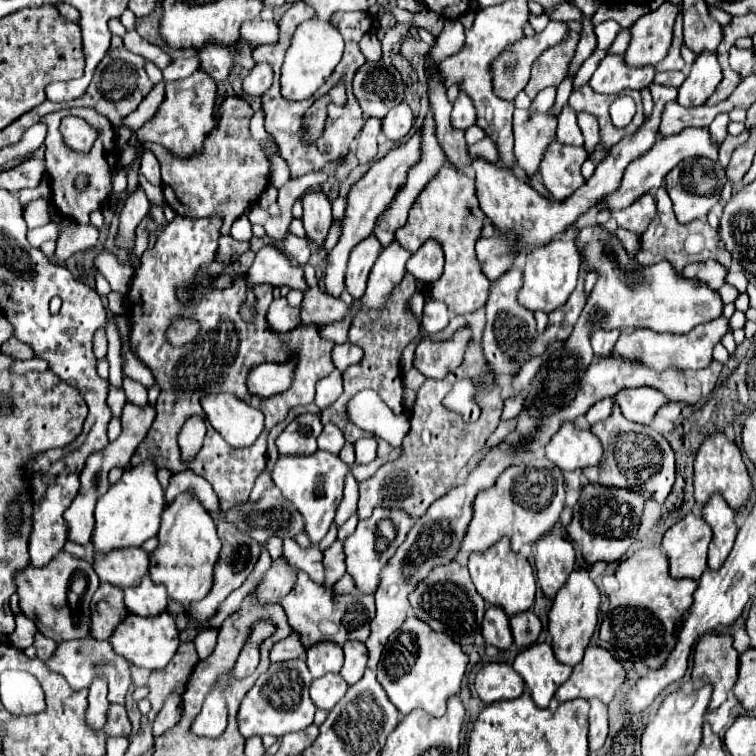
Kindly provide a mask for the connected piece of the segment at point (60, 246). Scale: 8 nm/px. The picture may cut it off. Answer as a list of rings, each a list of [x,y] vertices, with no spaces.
[[[68,222],[62,228],[60,238],[56,242],[56,258],[60,262],[64,262],[70,256],[96,246],[96,242],[98,242],[98,228],[96,226]]]

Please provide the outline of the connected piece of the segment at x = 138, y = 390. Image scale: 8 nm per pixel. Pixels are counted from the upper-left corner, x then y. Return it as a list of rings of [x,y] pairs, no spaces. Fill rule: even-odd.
[[[124,378],[124,384],[122,384],[122,386],[124,386],[126,398],[128,398],[130,402],[134,402],[134,404],[138,404],[138,406],[146,406],[146,404],[148,404],[148,392],[146,392],[146,388],[144,388],[142,384]]]

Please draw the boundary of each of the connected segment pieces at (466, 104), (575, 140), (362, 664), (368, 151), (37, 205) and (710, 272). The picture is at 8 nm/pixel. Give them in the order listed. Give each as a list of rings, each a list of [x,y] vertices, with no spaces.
[[[460,92],[458,98],[454,100],[454,110],[452,110],[452,126],[458,130],[466,130],[470,124],[476,122],[476,110],[472,106],[472,100],[468,94]]]
[[[564,106],[562,114],[558,116],[558,142],[570,146],[582,146],[584,142],[584,136],[576,122],[576,114],[568,106]]]
[[[348,640],[344,646],[344,666],[340,670],[340,676],[348,682],[348,686],[356,684],[364,670],[366,670],[366,660],[368,660],[368,650],[362,642],[356,642],[356,640]]]
[[[368,118],[360,136],[358,136],[358,146],[356,146],[356,158],[360,164],[368,164],[376,156],[376,138],[380,134],[380,120],[378,118]]]
[[[34,200],[24,208],[24,218],[28,222],[28,228],[38,228],[50,222],[48,216],[48,200]]]
[[[706,260],[706,262],[696,262],[696,264],[688,264],[684,270],[682,270],[682,276],[692,280],[700,280],[704,284],[708,284],[708,288],[712,290],[718,290],[722,284],[724,284],[724,278],[726,278],[728,270],[724,266],[720,266],[718,262],[714,260]]]

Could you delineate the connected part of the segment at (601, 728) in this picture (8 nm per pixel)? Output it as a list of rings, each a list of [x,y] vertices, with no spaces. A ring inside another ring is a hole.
[[[592,698],[590,702],[590,714],[588,714],[588,722],[590,722],[590,730],[588,730],[588,750],[596,752],[604,746],[606,736],[608,736],[608,708],[606,704],[602,704],[600,700]]]

